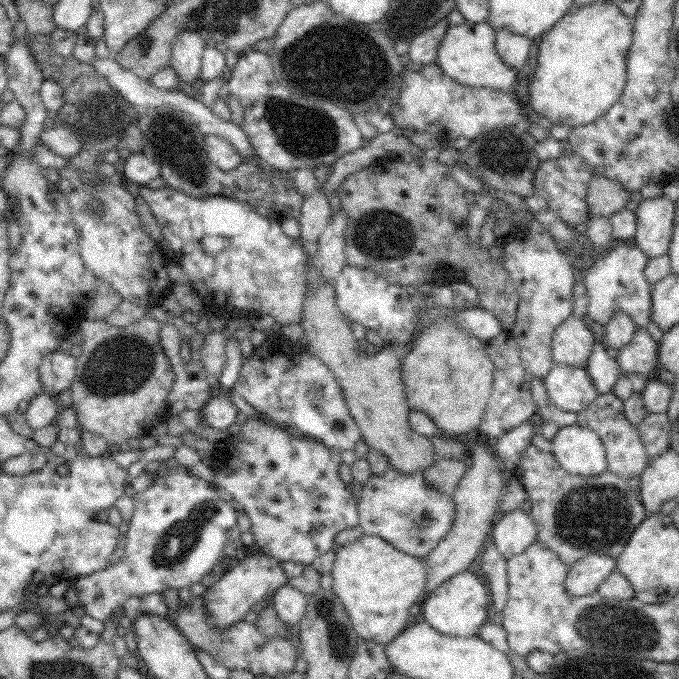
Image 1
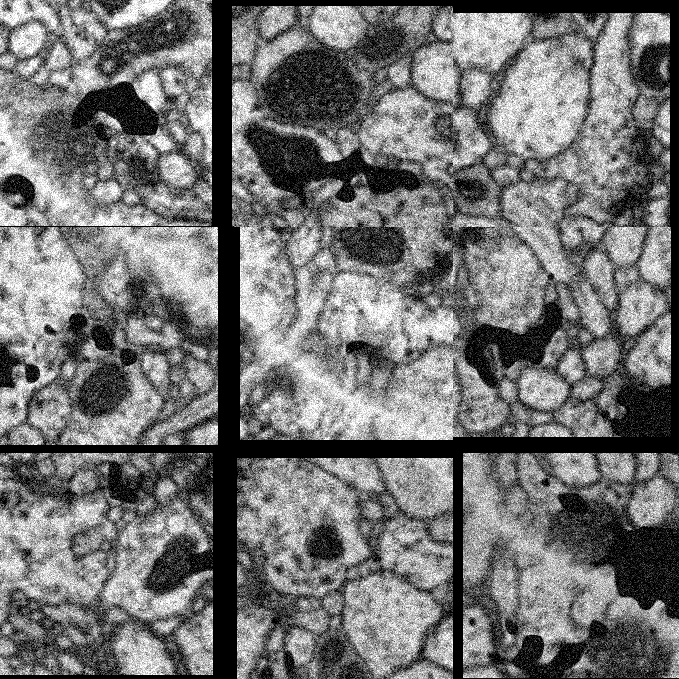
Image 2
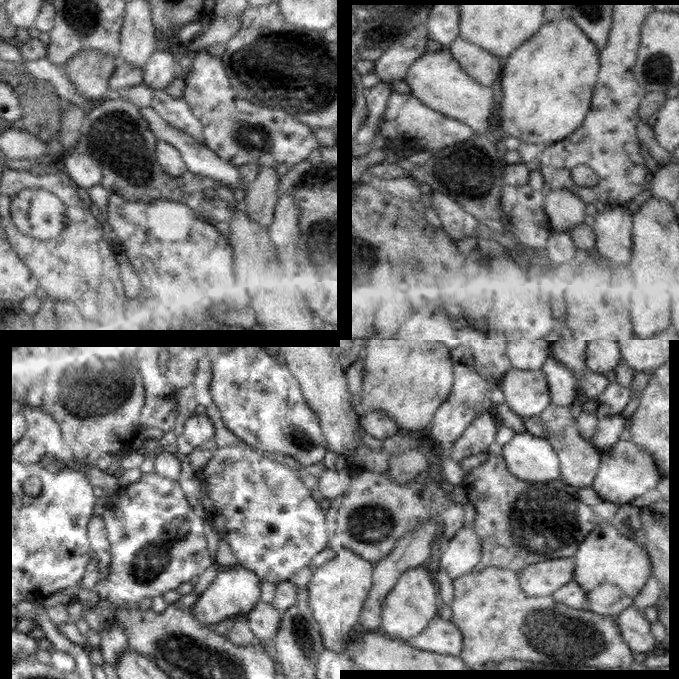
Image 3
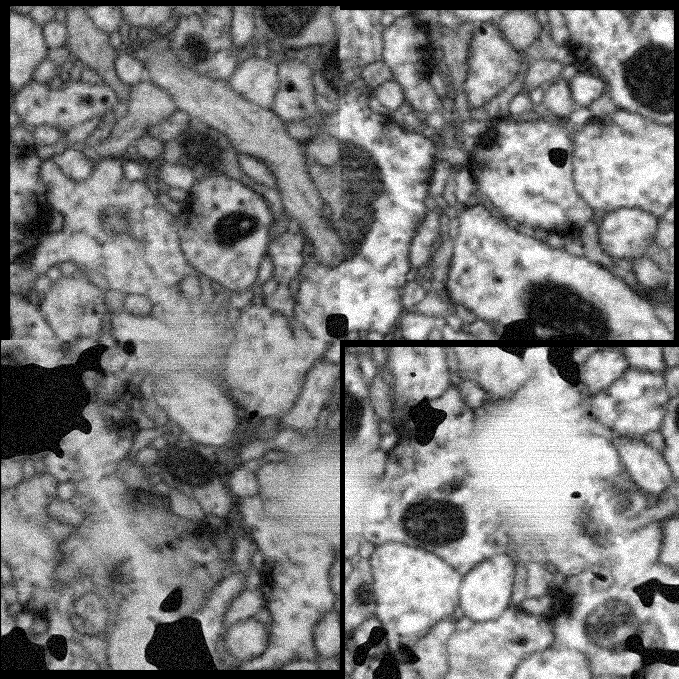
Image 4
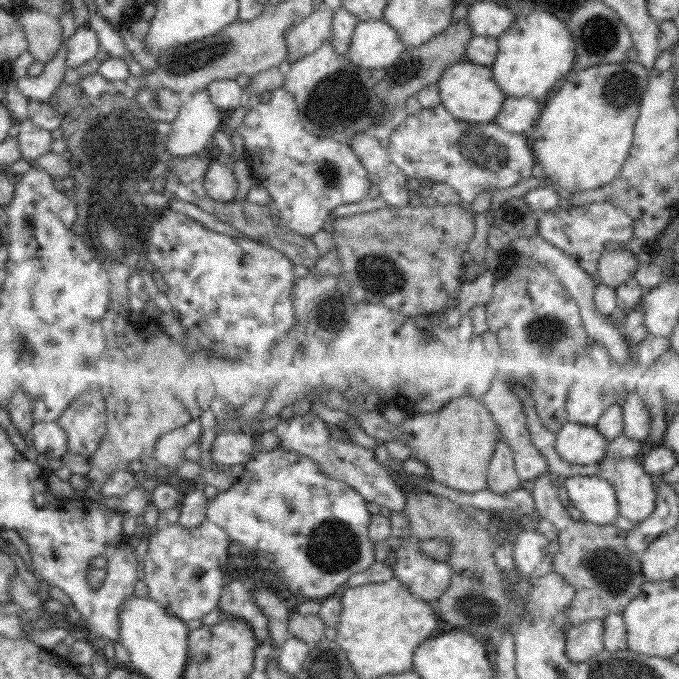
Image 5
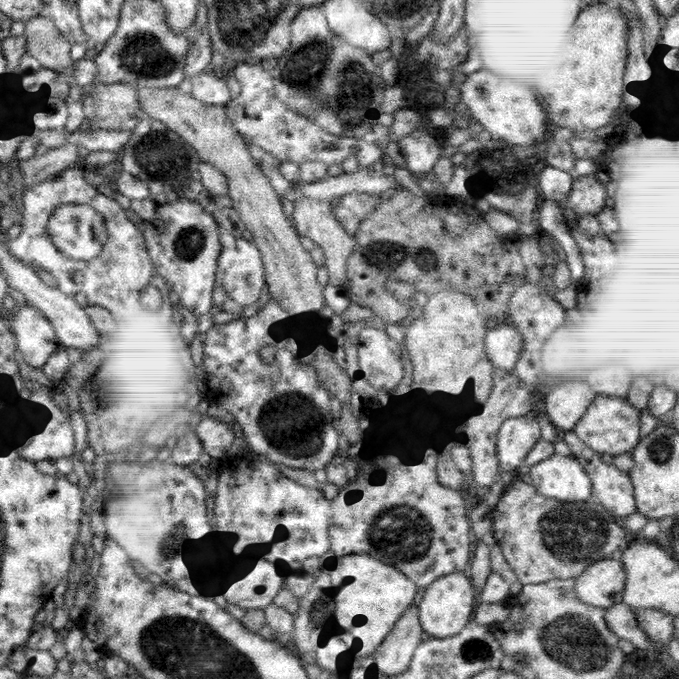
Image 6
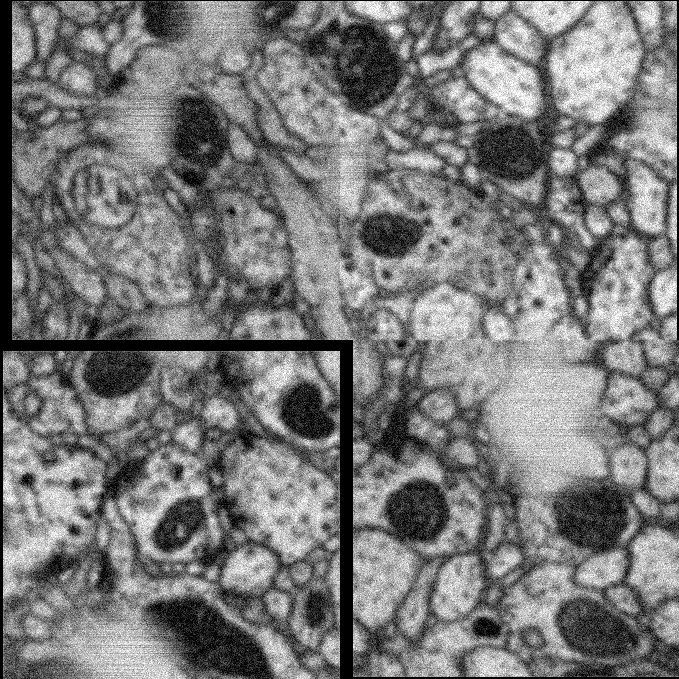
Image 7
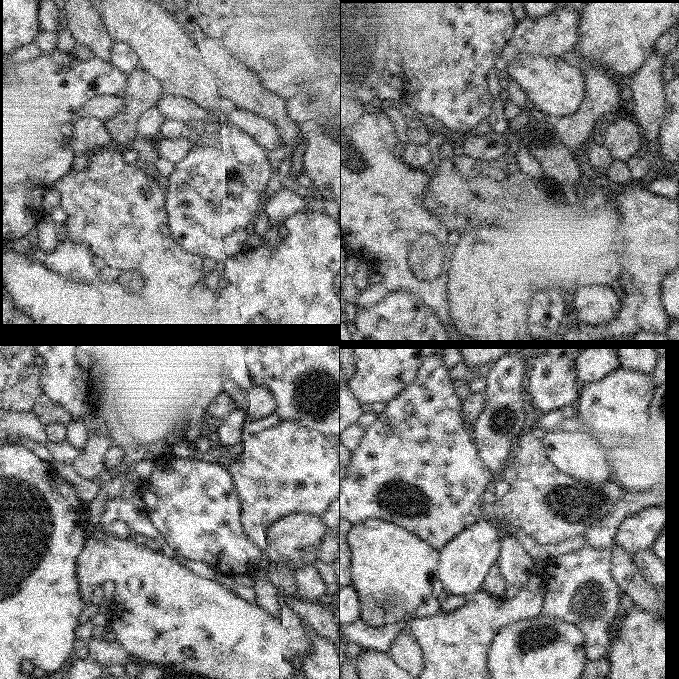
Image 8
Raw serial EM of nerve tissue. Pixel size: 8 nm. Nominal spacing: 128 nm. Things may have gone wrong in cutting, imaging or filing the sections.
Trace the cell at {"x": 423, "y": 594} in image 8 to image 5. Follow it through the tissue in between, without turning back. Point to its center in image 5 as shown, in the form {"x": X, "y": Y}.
{"x": 381, "y": 625}

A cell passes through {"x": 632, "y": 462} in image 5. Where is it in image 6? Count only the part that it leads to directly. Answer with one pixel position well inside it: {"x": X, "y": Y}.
{"x": 611, "y": 487}

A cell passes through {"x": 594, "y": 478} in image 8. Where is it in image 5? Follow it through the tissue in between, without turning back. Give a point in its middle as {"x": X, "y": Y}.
{"x": 594, "y": 496}

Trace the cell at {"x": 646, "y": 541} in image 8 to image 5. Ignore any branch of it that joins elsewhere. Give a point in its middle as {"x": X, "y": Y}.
{"x": 584, "y": 641}

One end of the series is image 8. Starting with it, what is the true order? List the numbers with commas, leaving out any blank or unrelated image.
8, 4, 6, 7, 3, 1, 2, 5

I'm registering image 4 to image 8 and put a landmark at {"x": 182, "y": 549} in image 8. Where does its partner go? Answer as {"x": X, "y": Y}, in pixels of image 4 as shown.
{"x": 519, "y": 209}

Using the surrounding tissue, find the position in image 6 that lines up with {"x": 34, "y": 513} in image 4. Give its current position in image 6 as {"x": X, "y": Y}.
{"x": 345, "y": 199}

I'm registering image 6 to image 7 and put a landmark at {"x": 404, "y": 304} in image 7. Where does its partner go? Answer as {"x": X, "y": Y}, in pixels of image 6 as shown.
{"x": 394, "y": 328}

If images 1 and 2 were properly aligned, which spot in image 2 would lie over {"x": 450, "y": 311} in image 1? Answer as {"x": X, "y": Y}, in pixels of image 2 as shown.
{"x": 448, "y": 314}

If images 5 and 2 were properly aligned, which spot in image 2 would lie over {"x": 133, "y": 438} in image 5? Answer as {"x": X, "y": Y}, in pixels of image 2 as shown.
{"x": 100, "y": 434}

